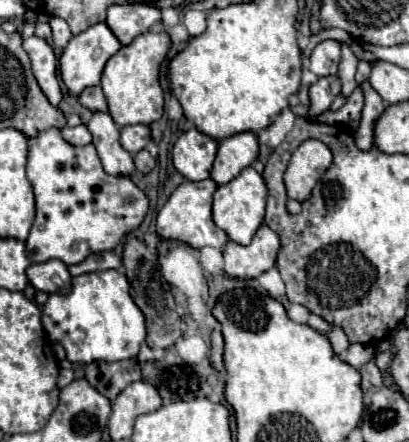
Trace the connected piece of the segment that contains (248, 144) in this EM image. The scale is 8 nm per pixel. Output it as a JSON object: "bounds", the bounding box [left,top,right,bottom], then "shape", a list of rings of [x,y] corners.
{"bounds":[210,132,258,186],"shape":[[[252,132],[222,138],[218,142],[218,154],[210,178],[218,186],[222,186],[234,180],[242,172],[242,168],[250,166],[256,158],[258,158],[258,140]]]}

